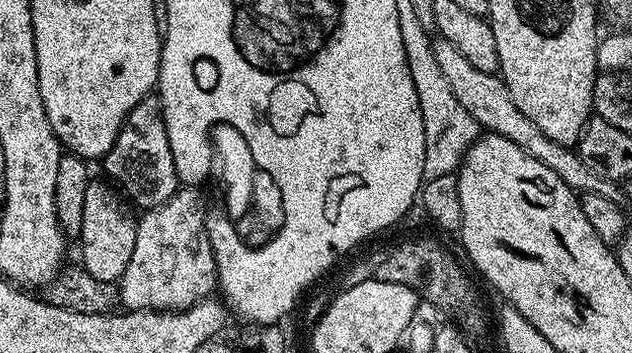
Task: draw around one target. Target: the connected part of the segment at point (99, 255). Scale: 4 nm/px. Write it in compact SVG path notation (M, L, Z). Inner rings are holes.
M93 178L86 187L84 217L79 242L82 244L82 267L101 281L113 282L123 275L136 246L136 217L128 203L104 179Z

